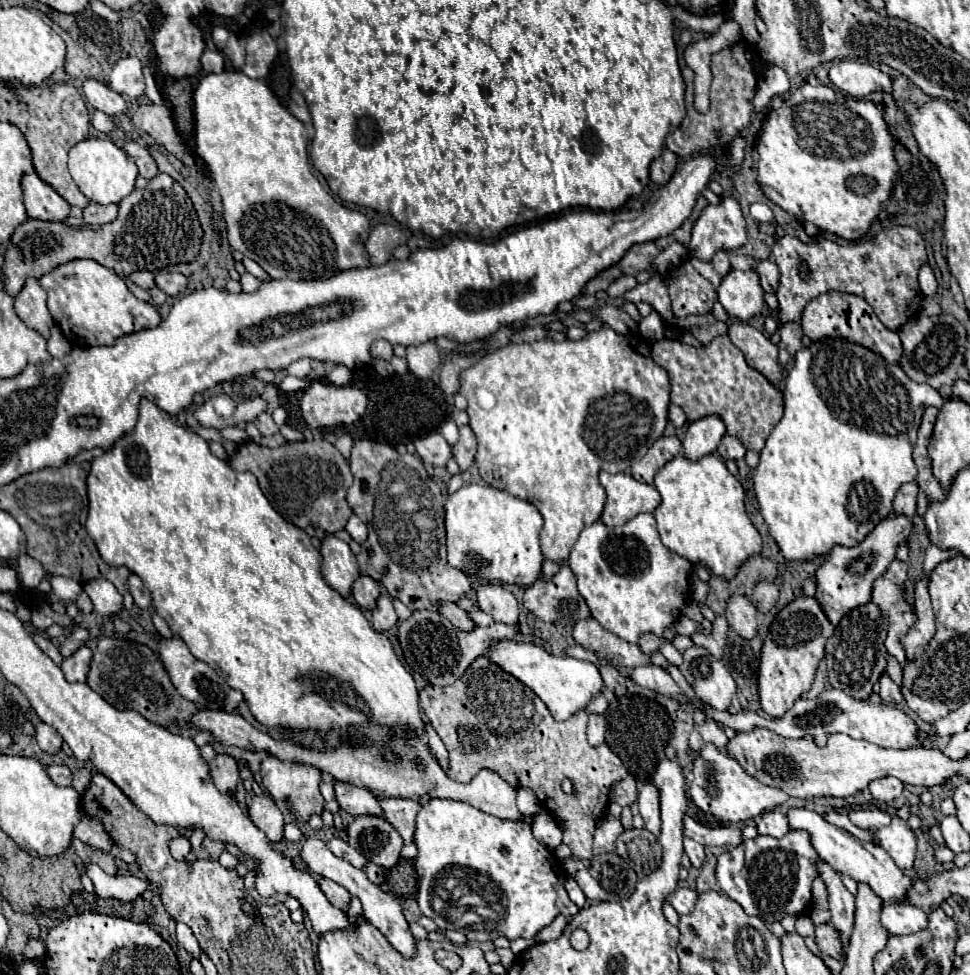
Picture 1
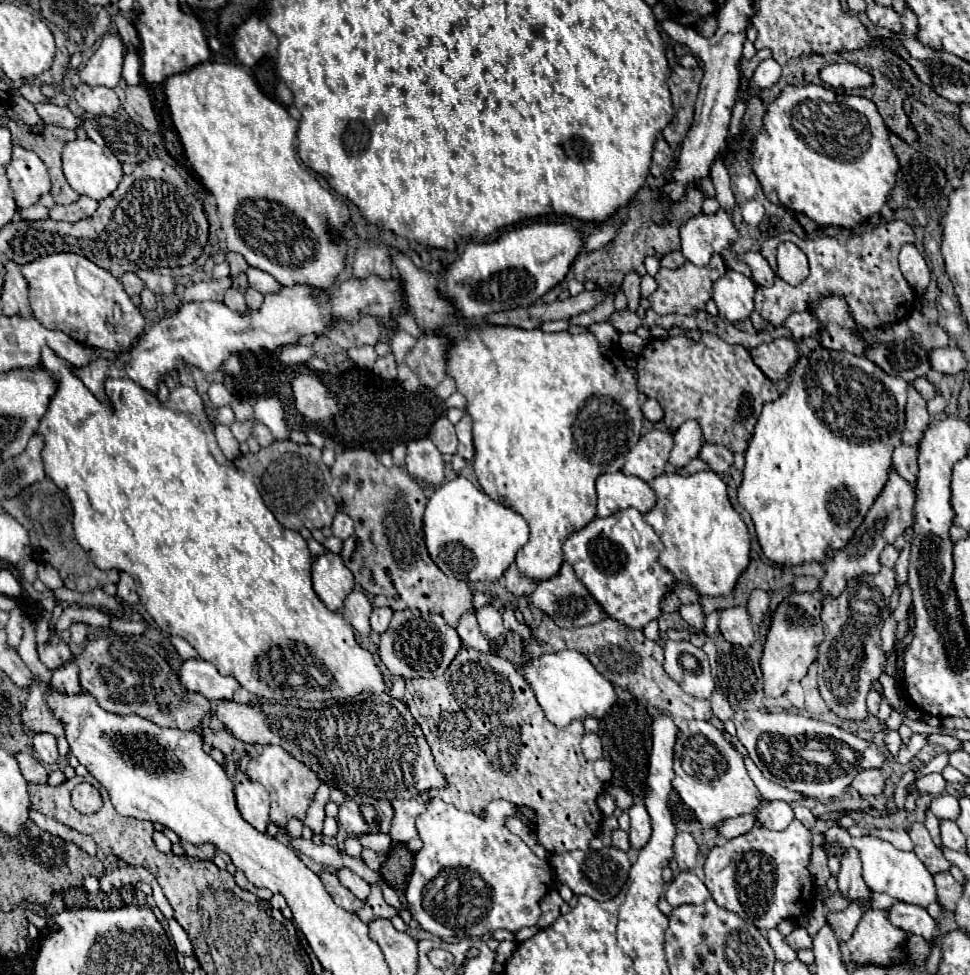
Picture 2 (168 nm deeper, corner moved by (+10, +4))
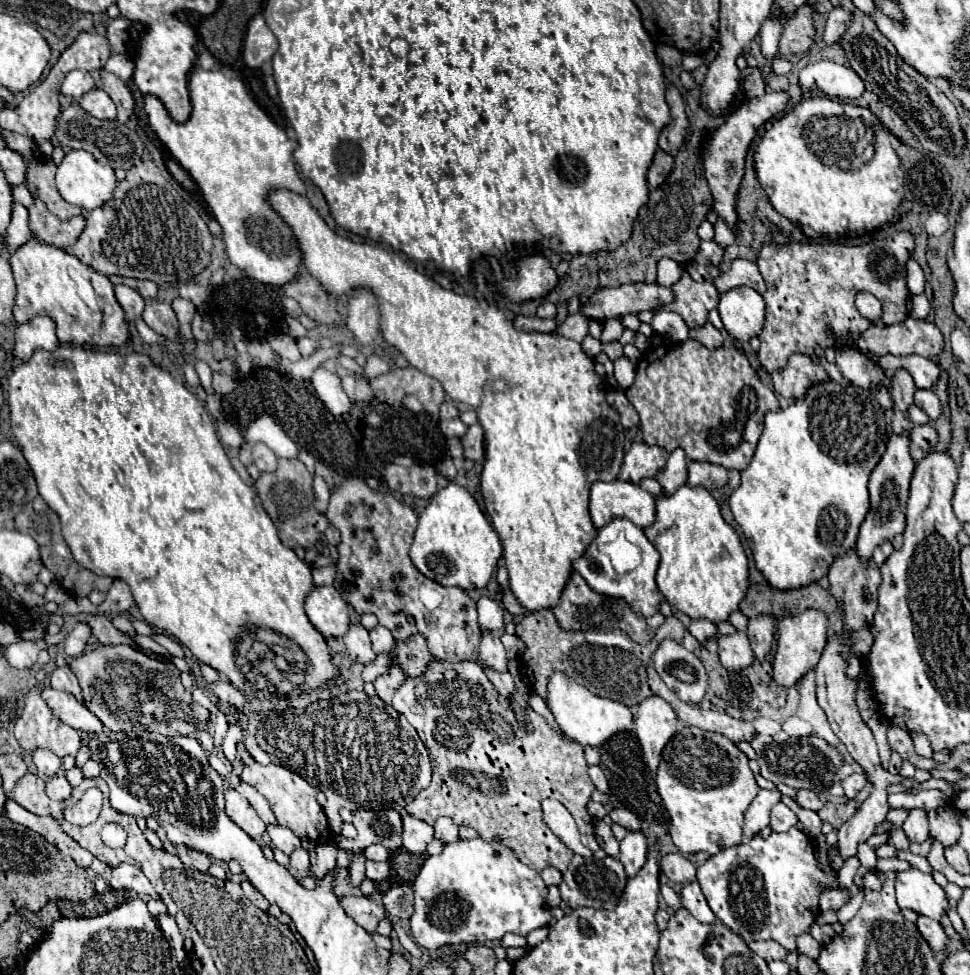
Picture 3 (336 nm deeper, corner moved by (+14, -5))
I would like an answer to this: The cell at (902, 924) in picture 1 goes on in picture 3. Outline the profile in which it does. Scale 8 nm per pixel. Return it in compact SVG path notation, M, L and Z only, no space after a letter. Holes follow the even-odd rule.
M918 916L916 926L918 926L920 934L924 936L924 940L930 944L930 948L932 948L934 952L940 952L940 950L946 948L948 936L944 934L940 922L936 922L936 920L932 920L932 918L926 918L926 916Z

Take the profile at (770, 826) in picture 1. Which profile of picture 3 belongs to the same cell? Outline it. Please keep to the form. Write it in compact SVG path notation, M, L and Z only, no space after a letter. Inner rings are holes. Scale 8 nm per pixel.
M778 802L772 812L770 812L770 826L772 826L772 832L786 832L788 828L792 828L794 824L798 822L796 814L782 802Z

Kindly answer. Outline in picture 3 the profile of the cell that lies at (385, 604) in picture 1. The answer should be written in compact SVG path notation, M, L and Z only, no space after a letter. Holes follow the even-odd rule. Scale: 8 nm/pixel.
M380 624L370 630L370 638L372 638L372 650L374 650L376 654L390 650L392 644L394 644L394 638L392 638L392 634L388 632L388 628L384 628L384 626L380 626Z

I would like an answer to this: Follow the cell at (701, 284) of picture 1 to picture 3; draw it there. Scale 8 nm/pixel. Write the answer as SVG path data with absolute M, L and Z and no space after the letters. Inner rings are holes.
M688 272L682 274L682 280L672 286L674 302L660 306L660 310L676 312L684 318L688 328L702 326L708 318L708 310L718 306L718 290L714 282L696 282Z

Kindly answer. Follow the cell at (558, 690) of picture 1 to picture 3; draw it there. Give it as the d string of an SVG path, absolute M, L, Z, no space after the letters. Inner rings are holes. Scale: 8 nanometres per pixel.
M554 672L550 676L546 704L548 704L550 712L554 714L554 720L560 726L562 734L580 742L582 746L600 746L612 734L632 728L632 714L630 714L628 706L588 692L588 688L584 688L582 684L576 684L564 672Z

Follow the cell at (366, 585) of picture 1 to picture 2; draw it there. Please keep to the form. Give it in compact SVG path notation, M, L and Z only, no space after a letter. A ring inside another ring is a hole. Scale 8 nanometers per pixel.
M354 589L346 603L344 603L344 617L346 621L354 627L354 631L358 631L360 635L370 635L370 613L372 613L372 605L370 605L370 599Z

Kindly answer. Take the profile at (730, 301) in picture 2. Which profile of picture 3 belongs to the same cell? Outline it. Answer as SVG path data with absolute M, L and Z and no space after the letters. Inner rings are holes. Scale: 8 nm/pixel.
M738 286L720 294L718 314L730 336L738 340L750 340L762 330L766 304L756 290Z

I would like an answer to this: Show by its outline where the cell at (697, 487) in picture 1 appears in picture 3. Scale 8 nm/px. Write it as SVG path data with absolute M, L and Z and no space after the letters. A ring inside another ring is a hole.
M682 486L672 496L656 500L656 522L644 528L660 552L656 574L658 590L678 612L690 618L720 622L738 610L748 588L748 560L736 530L726 524L720 506L704 486Z

